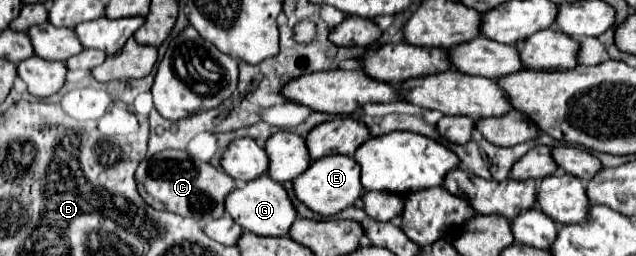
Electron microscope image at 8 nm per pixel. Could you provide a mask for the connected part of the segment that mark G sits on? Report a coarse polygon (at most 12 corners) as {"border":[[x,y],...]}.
{"border":[[267,175],[233,189],[225,213],[263,237],[287,237],[297,217]]}

